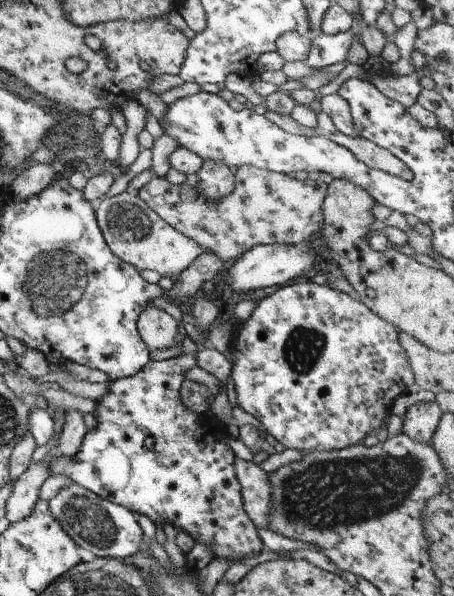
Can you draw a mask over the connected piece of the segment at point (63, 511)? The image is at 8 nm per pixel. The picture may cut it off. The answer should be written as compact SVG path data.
M73 483L61 488L47 501L47 506L63 532L77 546L89 550L96 557L125 559L140 550L142 530L135 515L124 506L99 498L78 484Z

